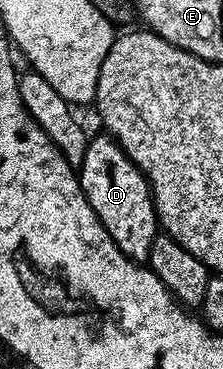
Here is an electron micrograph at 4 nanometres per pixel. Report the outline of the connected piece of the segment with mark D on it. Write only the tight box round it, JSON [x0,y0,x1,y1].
[78,133,158,264]

